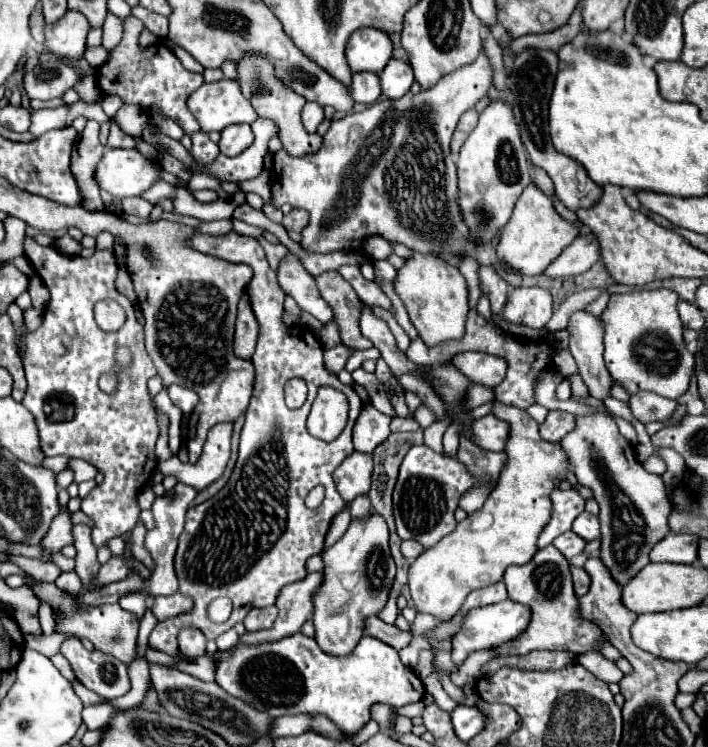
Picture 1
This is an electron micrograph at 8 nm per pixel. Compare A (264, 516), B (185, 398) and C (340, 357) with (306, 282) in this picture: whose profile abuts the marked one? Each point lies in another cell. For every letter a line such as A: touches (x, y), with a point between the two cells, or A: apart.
A: touches (278, 283)
B: apart
C: apart

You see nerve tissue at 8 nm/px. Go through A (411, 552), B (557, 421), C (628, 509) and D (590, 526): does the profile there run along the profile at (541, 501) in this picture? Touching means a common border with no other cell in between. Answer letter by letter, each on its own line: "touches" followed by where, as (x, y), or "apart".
A: touches (417, 556)
B: touches (545, 439)
C: touches (566, 456)
D: apart

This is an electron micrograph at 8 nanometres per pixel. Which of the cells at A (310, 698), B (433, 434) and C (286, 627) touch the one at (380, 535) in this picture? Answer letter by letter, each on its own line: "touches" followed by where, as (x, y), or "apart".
A: touches (336, 655)
B: apart
C: touches (314, 593)

